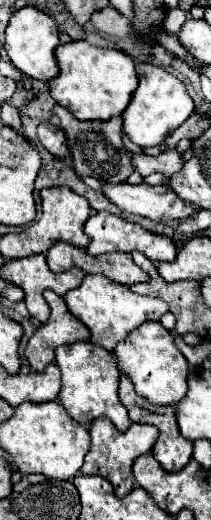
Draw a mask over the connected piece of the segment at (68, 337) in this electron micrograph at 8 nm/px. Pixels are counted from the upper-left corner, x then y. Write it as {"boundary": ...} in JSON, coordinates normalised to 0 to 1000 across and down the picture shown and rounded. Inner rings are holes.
{"boundary":[[[242,558],[204,562],[223,585],[242,588],[232,615],[147,646],[118,669],[118,685],[137,692],[137,704],[175,715],[204,715],[223,700],[261,688],[261,669],[289,662],[336,662],[374,654],[422,654],[422,635],[365,615],[327,592],[308,588],[308,577],[270,569]]]}

